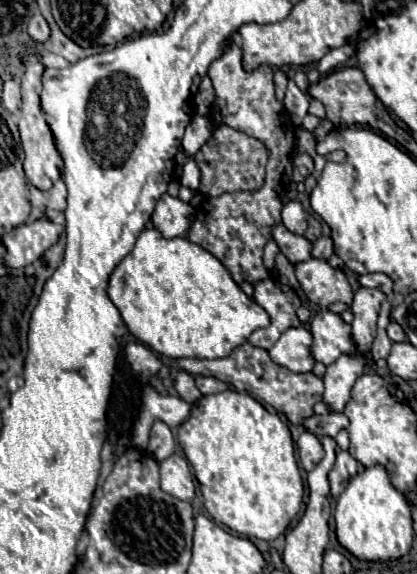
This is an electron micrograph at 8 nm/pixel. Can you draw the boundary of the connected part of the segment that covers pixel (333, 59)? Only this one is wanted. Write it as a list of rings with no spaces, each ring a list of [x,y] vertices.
[[[350,43],[344,44],[344,46],[340,46],[340,48],[330,50],[330,52],[318,62],[318,72],[320,72],[320,74],[328,74],[328,72],[332,72],[332,70],[338,68],[340,64],[344,64],[344,62],[352,56],[354,50],[354,46]]]

